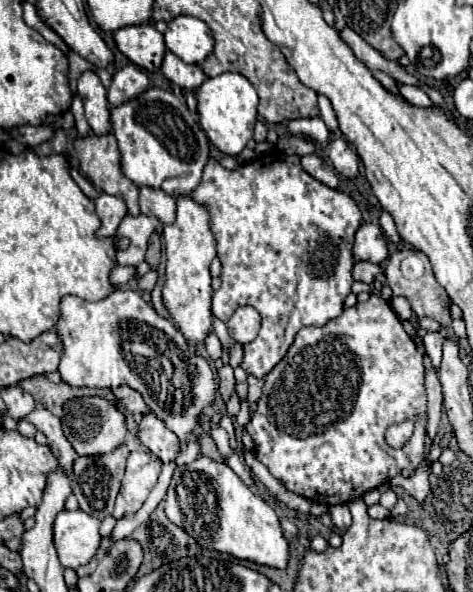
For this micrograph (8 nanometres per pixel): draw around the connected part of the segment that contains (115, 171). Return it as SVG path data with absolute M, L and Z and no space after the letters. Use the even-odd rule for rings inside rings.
M90 134L90 136L82 136L82 138L76 138L74 148L76 148L78 160L80 160L80 168L90 178L90 182L94 184L94 188L96 190L102 190L106 194L124 198L124 202L128 206L128 214L138 216L140 214L140 208L138 208L138 186L132 184L130 180L126 180L126 176L122 176L120 156L118 156L118 144L116 144L114 136L112 134L102 134L102 136Z

